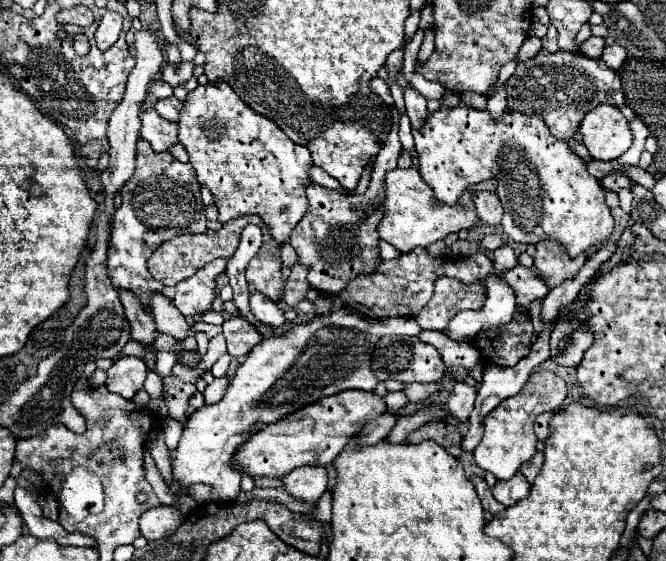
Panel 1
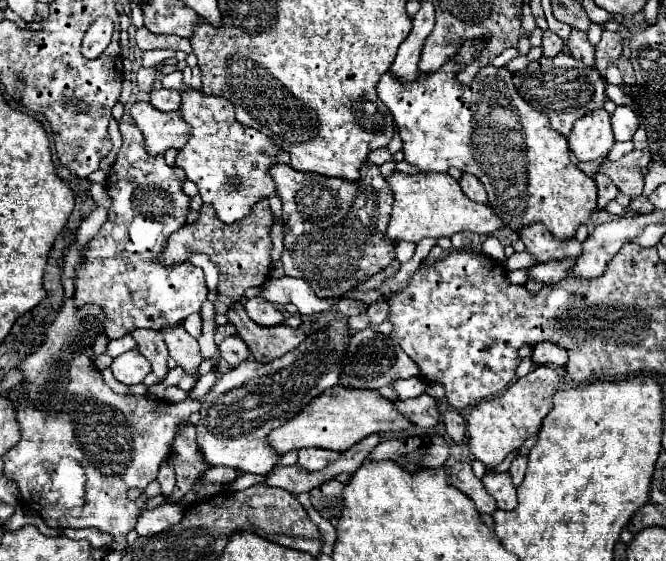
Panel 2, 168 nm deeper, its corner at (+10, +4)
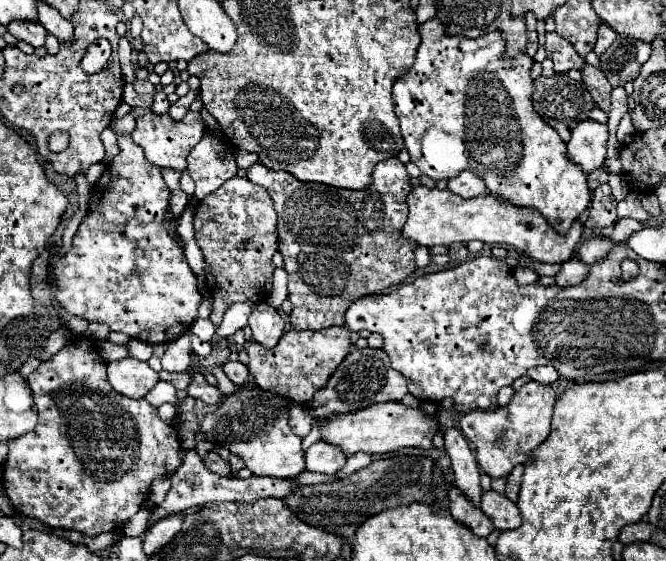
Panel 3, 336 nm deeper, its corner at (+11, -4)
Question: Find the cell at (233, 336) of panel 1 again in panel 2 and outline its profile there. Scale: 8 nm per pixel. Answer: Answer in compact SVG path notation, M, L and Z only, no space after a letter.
M238 336L226 338L226 340L220 344L220 354L222 354L222 358L224 358L232 368L238 366L242 360L248 360L248 358L250 358L250 350L246 348L244 340L238 338Z

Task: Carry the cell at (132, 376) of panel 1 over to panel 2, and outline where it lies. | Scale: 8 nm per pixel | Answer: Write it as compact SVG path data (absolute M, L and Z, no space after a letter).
M130 350L116 356L110 368L112 368L114 378L128 386L140 384L150 374L150 362L138 350Z

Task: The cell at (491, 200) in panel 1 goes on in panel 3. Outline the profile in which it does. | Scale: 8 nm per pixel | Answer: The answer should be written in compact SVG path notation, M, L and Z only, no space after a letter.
M465 170L459 176L451 178L449 184L447 184L447 188L451 188L455 194L459 194L463 198L477 198L477 196L487 194L485 182L477 174L473 174L469 170Z

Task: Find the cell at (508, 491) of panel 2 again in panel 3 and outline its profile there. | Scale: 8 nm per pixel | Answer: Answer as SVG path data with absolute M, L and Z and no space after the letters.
M489 490L481 496L481 510L491 516L495 528L499 530L511 530L521 524L519 508L501 492Z

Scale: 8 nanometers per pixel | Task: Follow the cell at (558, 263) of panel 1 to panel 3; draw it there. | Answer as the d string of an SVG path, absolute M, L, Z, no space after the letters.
M415 186L407 194L407 222L403 226L403 238L415 240L421 246L451 246L455 242L467 244L471 240L487 242L487 244L503 244L503 246L515 246L517 250L525 252L529 258L537 262L547 264L563 264L567 262L577 242L581 240L583 226L579 222L573 222L569 232L559 236L551 226L547 228L547 220L537 210L521 210L515 208L509 202L503 202L491 194L465 200L451 190L439 190L439 188L427 188L427 186Z

